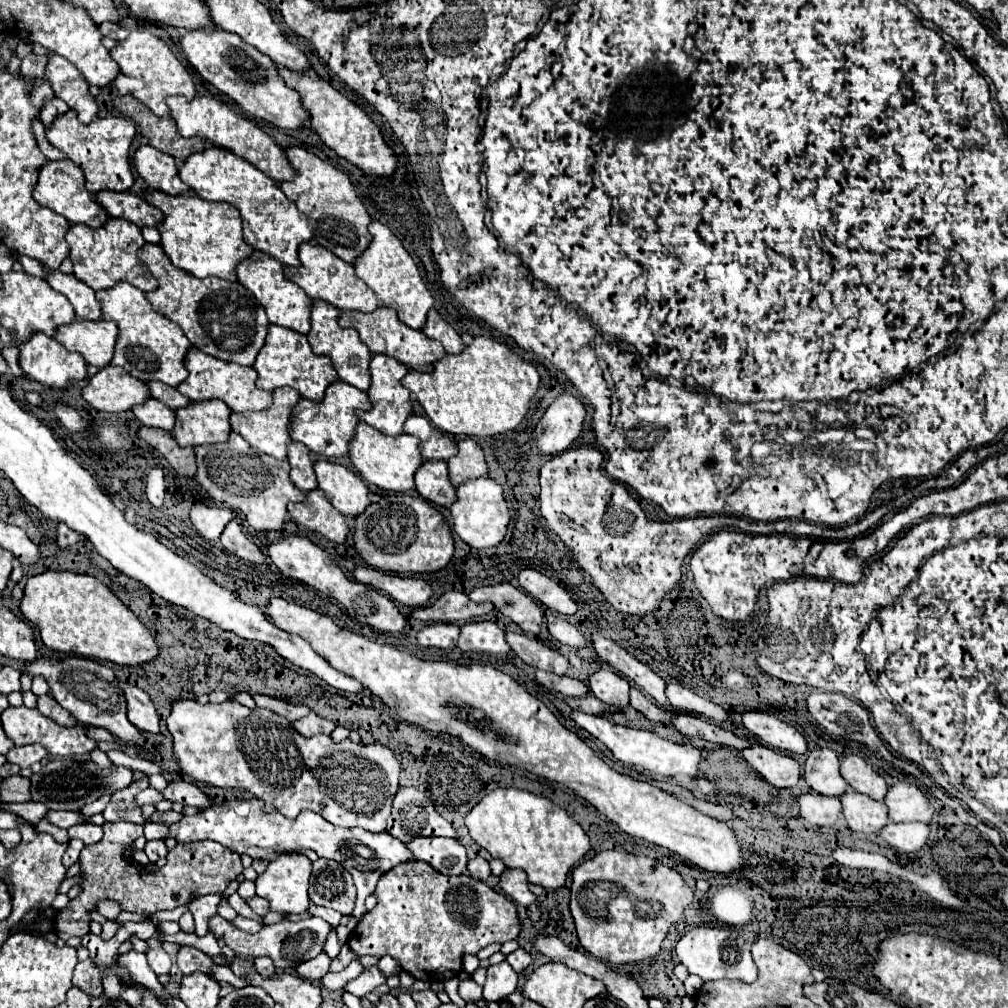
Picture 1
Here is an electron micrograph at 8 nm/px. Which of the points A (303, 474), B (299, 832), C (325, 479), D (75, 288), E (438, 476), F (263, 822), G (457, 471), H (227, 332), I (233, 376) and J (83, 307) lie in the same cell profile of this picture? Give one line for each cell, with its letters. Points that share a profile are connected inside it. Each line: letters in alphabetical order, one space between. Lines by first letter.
A
B F
C
D J
E
G
H
I

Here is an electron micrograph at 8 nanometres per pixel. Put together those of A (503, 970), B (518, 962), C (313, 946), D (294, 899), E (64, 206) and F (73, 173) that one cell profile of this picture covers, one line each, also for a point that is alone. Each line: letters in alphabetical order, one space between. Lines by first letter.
A
B
C
D
E F

